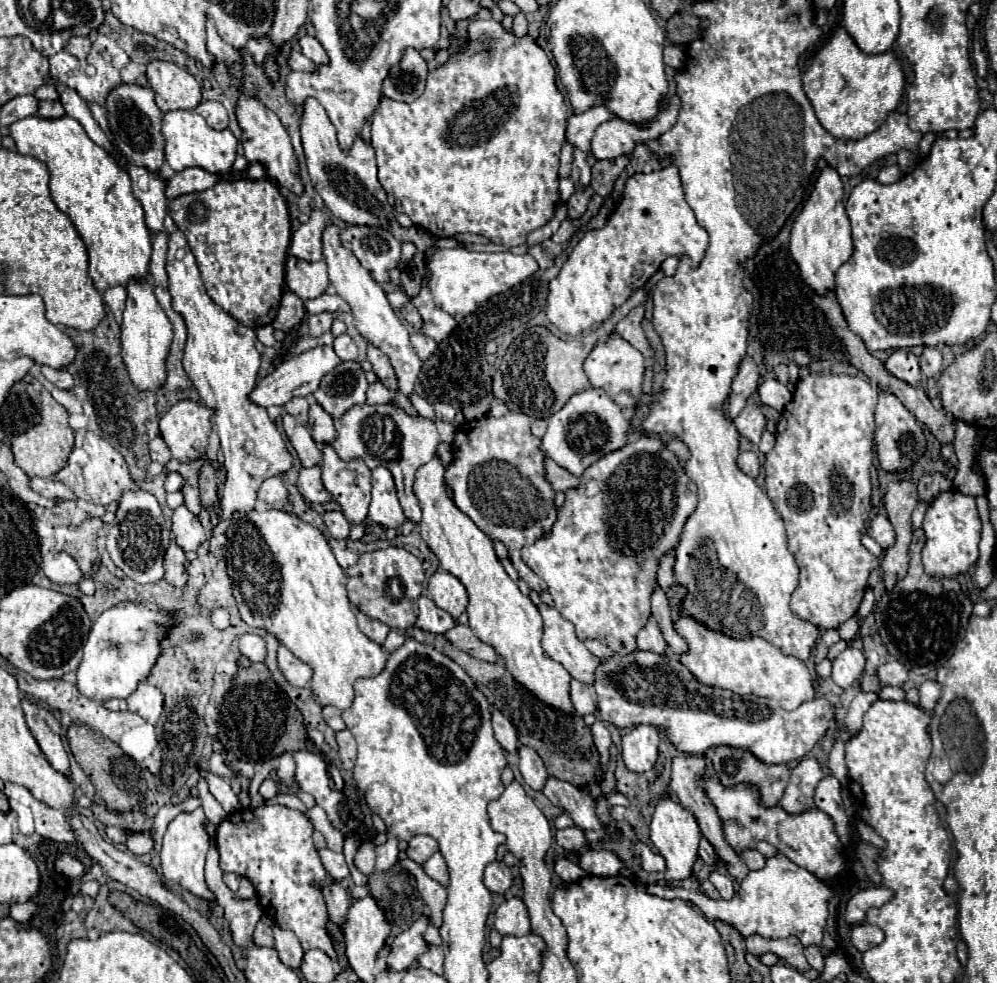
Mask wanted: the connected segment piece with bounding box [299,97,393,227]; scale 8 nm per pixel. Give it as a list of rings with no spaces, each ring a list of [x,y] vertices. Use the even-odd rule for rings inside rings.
[[[309,97],[303,105],[301,119],[299,119],[301,141],[305,149],[305,161],[309,177],[323,197],[329,211],[345,223],[351,225],[379,225],[387,227],[393,219],[393,207],[387,203],[387,195],[377,179],[377,165],[375,165],[375,149],[373,145],[365,143],[363,137],[357,137],[349,151],[341,151],[337,143],[337,131],[329,121],[325,109],[319,105],[317,99]]]

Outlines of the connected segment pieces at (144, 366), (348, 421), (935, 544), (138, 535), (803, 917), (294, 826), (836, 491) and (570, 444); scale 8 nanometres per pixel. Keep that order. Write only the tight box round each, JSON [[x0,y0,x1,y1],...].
[[121,281,173,391],[331,403,439,523],[923,489,981,577],[107,491,169,583],[637,855,833,947],[215,805,337,959],[763,371,879,631],[541,389,631,477]]

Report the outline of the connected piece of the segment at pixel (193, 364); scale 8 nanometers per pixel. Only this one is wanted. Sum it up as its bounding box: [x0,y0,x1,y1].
[167,231,293,551]

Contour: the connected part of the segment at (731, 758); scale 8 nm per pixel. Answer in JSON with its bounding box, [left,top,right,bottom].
[713,745,791,807]

